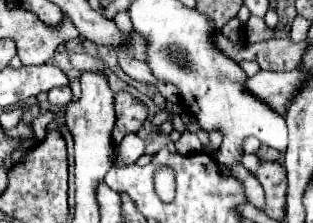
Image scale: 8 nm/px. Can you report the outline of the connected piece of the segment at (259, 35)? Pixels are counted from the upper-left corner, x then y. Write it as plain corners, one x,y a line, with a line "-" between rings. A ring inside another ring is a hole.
250,16
250,20
248,20
245,25
245,38
248,43
268,40
272,38
272,32
274,32
274,30
270,30
270,28
264,24
262,18

